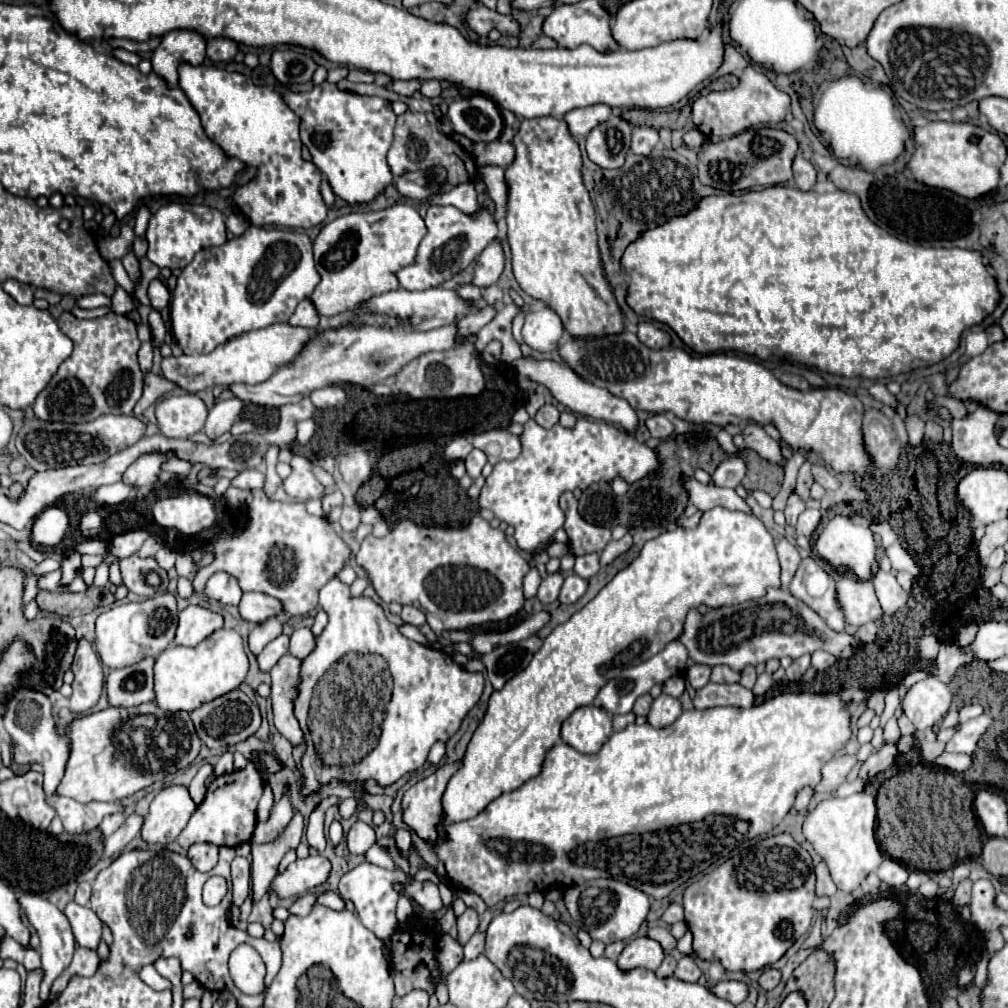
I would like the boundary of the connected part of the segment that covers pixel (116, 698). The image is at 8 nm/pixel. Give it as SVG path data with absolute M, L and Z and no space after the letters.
M144 658L140 664L132 664L122 670L110 670L106 678L108 704L128 708L154 700L152 666L154 658Z

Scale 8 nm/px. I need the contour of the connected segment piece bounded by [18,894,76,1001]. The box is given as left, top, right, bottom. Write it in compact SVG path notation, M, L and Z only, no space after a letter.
M28 894L28 896L20 896L18 898L18 904L20 904L20 910L22 914L28 918L28 922L32 924L32 928L38 932L40 936L39 953L41 957L41 968L44 972L44 980L40 985L40 996L43 1001L47 1001L52 982L70 966L72 962L72 956L74 956L74 936L72 936L72 930L70 930L70 924L68 924L68 918L64 916L62 910L58 910L54 904L50 904L46 898L40 898L40 896L34 896L34 894Z

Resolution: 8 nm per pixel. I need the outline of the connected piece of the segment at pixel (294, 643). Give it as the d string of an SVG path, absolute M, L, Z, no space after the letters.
M310 628L294 630L290 636L290 654L302 660L312 652L312 648L316 648L316 634Z

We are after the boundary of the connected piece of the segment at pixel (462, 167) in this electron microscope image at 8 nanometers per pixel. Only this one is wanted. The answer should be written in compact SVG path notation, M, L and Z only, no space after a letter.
M406 112L398 116L394 142L388 150L388 166L394 176L402 176L404 172L414 172L420 168L428 168L428 164L442 164L448 170L448 180L472 180L478 172L478 166L470 154L466 154L450 136L438 132L434 118L430 114L414 114Z

